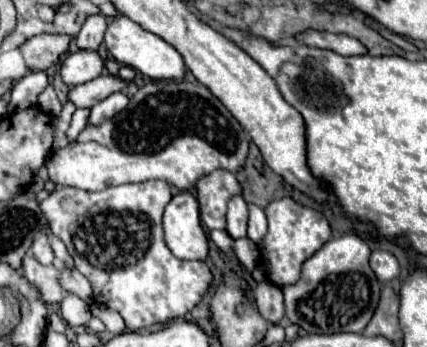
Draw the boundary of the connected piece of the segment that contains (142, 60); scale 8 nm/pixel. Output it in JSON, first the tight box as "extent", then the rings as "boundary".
{"extent":[104,16,188,80],"boundary":[[[126,16],[116,18],[108,26],[104,42],[108,46],[108,52],[114,56],[114,60],[118,64],[130,66],[136,72],[140,72],[142,76],[150,78],[150,80],[182,80],[186,76],[186,72],[188,72],[188,68],[186,68],[180,52],[172,44],[168,44],[160,36],[156,36],[156,34],[140,28],[136,22],[132,22]]]}

